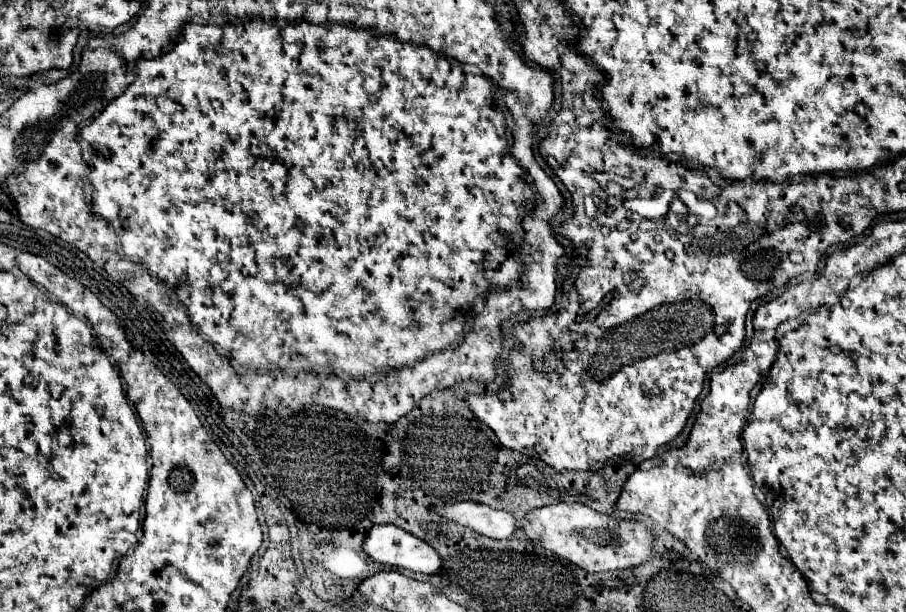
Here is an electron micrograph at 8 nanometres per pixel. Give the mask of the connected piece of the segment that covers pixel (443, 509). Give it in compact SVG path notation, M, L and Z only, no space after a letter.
M459 501L451 505L443 503L435 505L433 511L451 523L469 527L475 533L491 539L507 539L517 531L517 521L511 513L475 501Z

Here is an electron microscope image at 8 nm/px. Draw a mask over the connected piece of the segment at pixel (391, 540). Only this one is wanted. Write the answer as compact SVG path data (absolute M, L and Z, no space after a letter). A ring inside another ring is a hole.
M391 523L373 525L363 539L363 551L377 563L403 567L413 573L433 575L441 567L439 555L431 545Z

